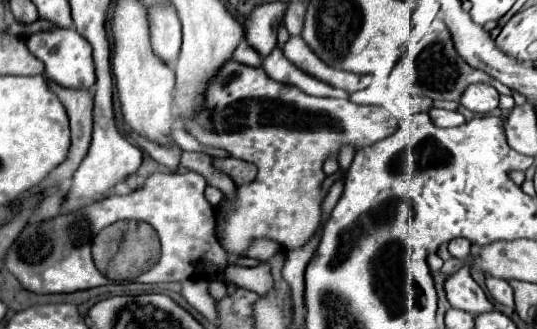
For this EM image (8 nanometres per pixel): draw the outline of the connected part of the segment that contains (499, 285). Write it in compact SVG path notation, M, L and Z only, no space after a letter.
M487 277L485 285L487 285L489 295L491 295L497 303L501 303L501 305L505 305L505 307L513 307L513 291L511 291L511 287L509 287L509 283L507 283L505 279Z

